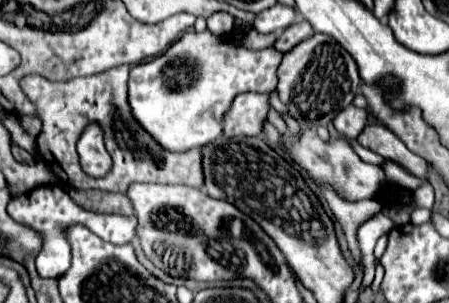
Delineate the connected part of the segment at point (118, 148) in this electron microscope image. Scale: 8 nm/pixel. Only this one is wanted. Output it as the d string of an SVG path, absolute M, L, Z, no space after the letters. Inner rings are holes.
M121 65L99 75L75 77L69 81L47 81L39 75L27 75L19 83L29 101L37 107L43 121L43 129L37 135L37 149L61 175L61 181L75 189L103 189L111 193L127 193L133 183L181 183L203 189L203 153L201 149L189 149L185 153L171 153L163 149L141 125L135 121L127 101L129 65ZM97 123L105 133L105 147L113 157L113 169L103 179L93 179L79 167L79 155L75 145L83 129Z

